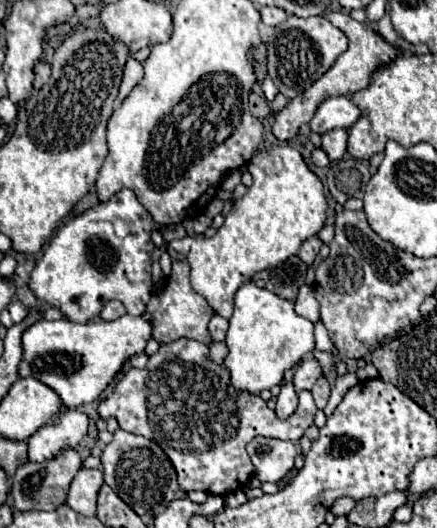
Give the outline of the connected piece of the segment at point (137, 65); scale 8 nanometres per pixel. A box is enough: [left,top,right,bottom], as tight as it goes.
[117,56,143,106]

